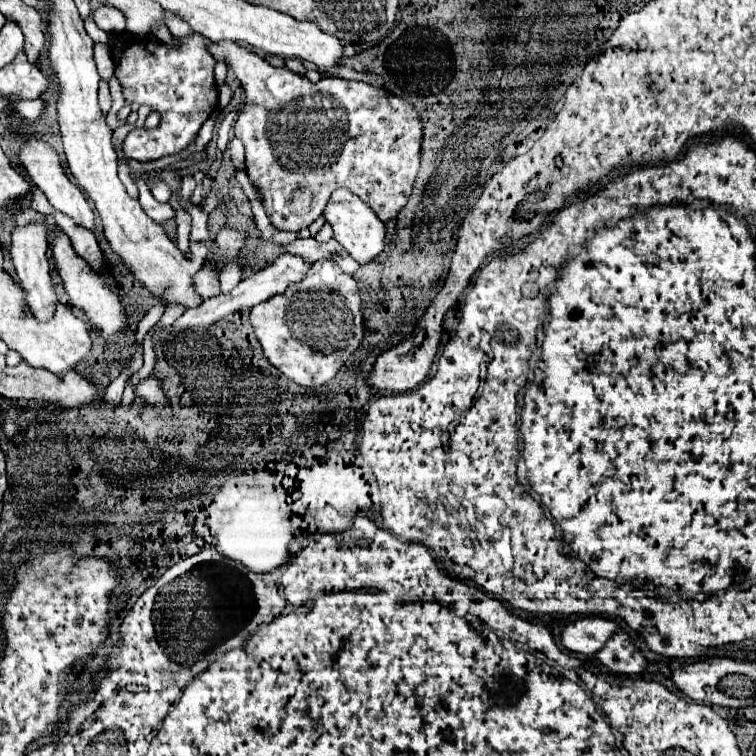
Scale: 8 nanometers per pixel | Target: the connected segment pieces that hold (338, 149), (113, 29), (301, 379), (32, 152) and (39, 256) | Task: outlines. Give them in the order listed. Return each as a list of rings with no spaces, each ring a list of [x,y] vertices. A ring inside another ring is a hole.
[[[222,41],[222,43],[214,43],[212,47],[208,47],[208,51],[214,55],[214,59],[218,61],[224,61],[226,65],[232,67],[232,71],[236,73],[236,77],[240,79],[242,87],[244,87],[244,93],[246,93],[246,103],[244,103],[244,109],[242,113],[238,115],[236,123],[234,123],[234,133],[236,137],[244,143],[246,147],[246,173],[252,181],[254,187],[260,189],[262,193],[262,203],[264,203],[264,209],[266,209],[266,215],[270,219],[270,223],[282,231],[300,231],[304,227],[310,227],[324,211],[324,207],[328,205],[328,199],[332,195],[332,191],[344,187],[348,189],[350,193],[362,197],[362,203],[366,203],[370,209],[374,209],[378,213],[378,217],[388,223],[390,219],[394,219],[400,209],[408,203],[408,197],[412,193],[412,185],[416,181],[416,175],[418,175],[418,169],[420,169],[420,147],[422,147],[422,123],[420,123],[420,115],[416,113],[414,105],[410,105],[408,101],[402,101],[402,97],[394,97],[392,93],[386,93],[386,91],[380,91],[372,85],[366,85],[366,83],[360,83],[360,81],[344,81],[344,79],[334,79],[334,77],[322,77],[318,83],[310,83],[308,77],[304,75],[298,75],[298,73],[292,73],[290,69],[278,69],[278,67],[272,67],[268,65],[262,57],[258,57],[256,53],[252,53],[250,49],[246,47],[240,47],[232,41]]]
[[[102,5],[94,11],[92,19],[96,21],[96,25],[106,31],[106,33],[122,33],[126,29],[126,15],[122,11],[118,11],[116,7],[112,5]]]
[[[316,261],[298,285],[290,285],[286,293],[274,295],[270,301],[264,301],[250,309],[250,321],[254,333],[264,349],[268,361],[294,383],[314,389],[328,383],[348,361],[348,357],[358,349],[364,333],[364,299],[356,279],[342,269],[334,261]]]
[[[30,141],[26,147],[20,149],[20,161],[22,161],[22,165],[26,167],[28,175],[34,179],[36,187],[46,195],[48,203],[50,203],[56,211],[68,215],[76,225],[80,225],[80,227],[84,227],[84,229],[88,229],[88,231],[96,231],[96,225],[94,225],[96,217],[94,217],[94,211],[92,211],[90,203],[86,201],[84,193],[82,193],[82,191],[70,181],[70,177],[64,173],[62,161],[58,159],[56,151],[54,151],[50,145],[46,145],[46,143],[42,143],[42,141]]]
[[[26,225],[24,229],[14,227],[10,255],[14,261],[16,275],[18,275],[18,285],[22,287],[22,291],[26,295],[26,303],[30,305],[32,315],[42,323],[46,323],[54,317],[56,305],[58,305],[58,297],[52,289],[52,277],[50,277],[50,265],[48,265],[46,251],[48,251],[46,229],[42,229],[42,225]]]

